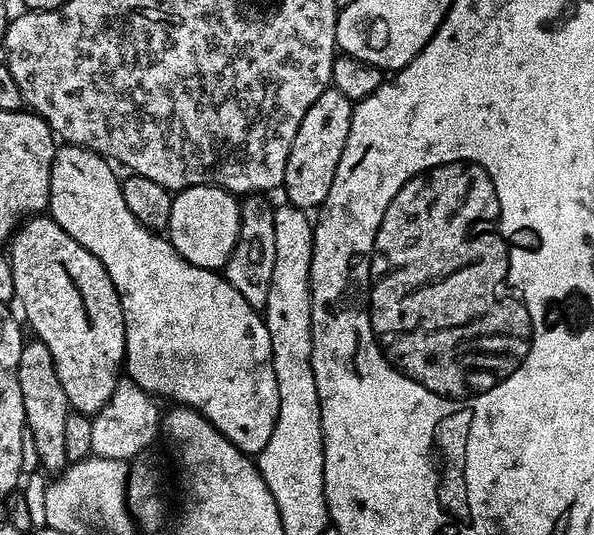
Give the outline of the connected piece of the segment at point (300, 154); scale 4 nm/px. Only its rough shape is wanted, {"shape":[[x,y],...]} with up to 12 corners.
{"shape":[[329,87],[297,126],[281,192],[322,208],[353,102]]}

